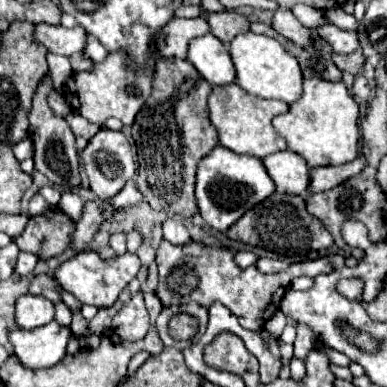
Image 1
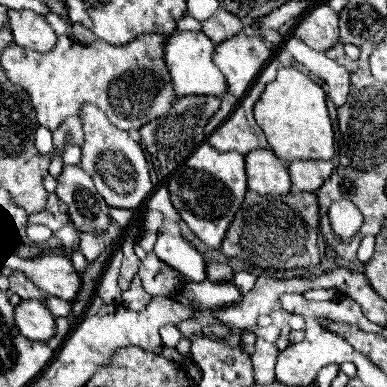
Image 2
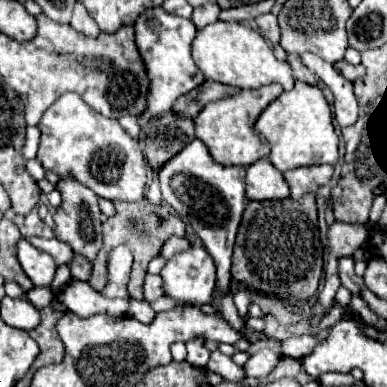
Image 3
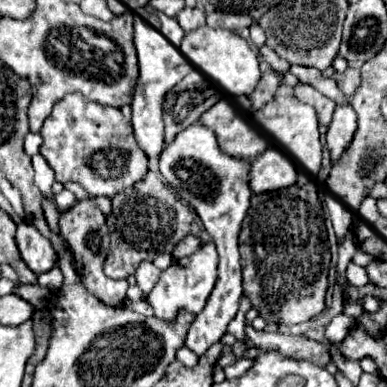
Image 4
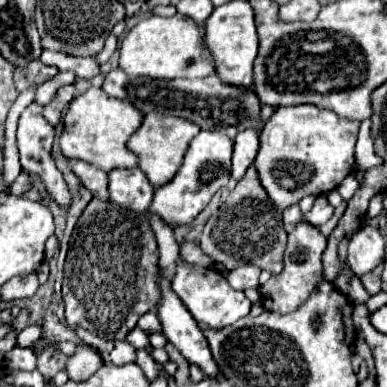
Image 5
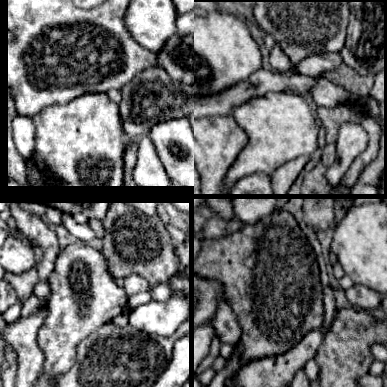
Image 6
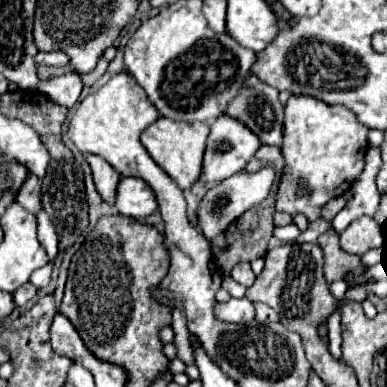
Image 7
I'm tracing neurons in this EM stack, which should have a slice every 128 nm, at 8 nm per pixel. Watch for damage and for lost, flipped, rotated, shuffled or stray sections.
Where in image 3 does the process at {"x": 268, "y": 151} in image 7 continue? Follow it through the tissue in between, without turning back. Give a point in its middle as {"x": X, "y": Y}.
{"x": 144, "y": 228}

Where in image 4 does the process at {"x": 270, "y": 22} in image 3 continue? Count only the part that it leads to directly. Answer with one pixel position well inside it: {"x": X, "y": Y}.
{"x": 267, "y": 54}

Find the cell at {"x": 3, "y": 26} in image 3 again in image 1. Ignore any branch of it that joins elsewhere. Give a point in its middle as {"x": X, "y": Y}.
{"x": 61, "y": 41}

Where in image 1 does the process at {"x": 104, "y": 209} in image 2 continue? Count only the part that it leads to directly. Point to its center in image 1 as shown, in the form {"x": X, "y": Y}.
{"x": 56, "y": 155}

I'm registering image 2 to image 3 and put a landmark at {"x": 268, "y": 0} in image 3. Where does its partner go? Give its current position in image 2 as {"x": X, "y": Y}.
{"x": 279, "y": 10}

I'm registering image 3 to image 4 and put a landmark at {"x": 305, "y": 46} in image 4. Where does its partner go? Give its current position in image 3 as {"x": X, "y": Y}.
{"x": 312, "y": 38}

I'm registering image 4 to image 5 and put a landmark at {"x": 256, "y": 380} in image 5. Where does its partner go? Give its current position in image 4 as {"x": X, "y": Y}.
{"x": 134, "y": 375}

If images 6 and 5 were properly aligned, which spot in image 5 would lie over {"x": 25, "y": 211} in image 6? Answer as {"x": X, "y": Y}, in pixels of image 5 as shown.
{"x": 356, "y": 202}

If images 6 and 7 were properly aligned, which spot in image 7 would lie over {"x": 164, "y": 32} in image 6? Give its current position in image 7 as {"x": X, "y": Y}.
{"x": 229, "y": 40}

